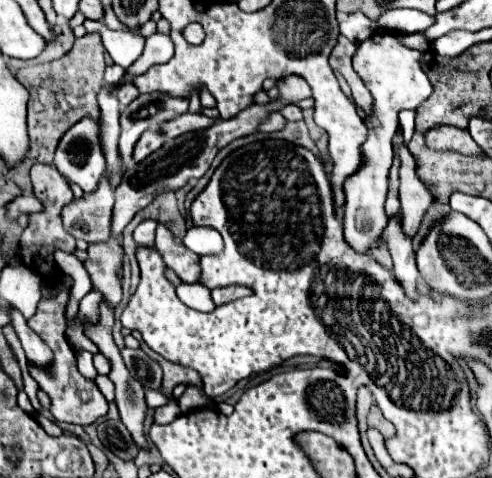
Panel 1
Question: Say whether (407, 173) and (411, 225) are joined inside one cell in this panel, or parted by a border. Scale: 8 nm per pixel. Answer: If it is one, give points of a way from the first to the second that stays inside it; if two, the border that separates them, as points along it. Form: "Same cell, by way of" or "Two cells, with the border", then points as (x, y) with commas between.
Same cell, by way of (410, 199)

